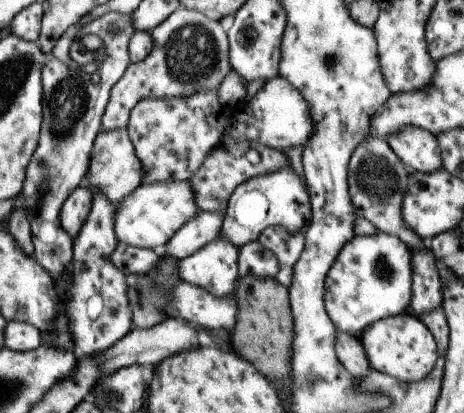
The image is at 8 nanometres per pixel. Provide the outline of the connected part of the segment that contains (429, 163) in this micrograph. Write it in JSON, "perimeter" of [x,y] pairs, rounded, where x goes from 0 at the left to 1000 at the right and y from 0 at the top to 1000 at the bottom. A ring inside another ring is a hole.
{"perimeter":[[[864,305],[851,324],[838,324],[828,332],[838,358],[851,370],[851,378],[888,414],[903,414],[916,421],[929,421],[938,412],[953,407],[950,375],[942,341],[929,320],[899,310],[899,305]]]}

